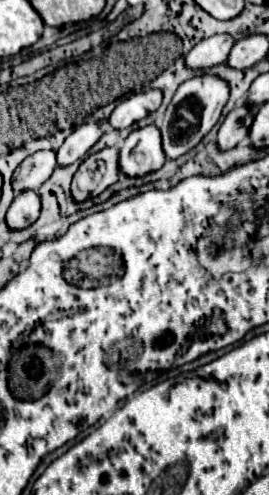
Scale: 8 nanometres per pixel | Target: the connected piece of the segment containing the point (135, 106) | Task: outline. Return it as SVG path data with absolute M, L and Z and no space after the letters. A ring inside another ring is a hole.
M148 90L148 92L138 92L134 96L130 96L128 100L120 102L114 112L110 114L110 124L116 130L128 128L134 122L140 122L142 118L146 118L148 114L152 114L158 106L162 104L162 92L160 90Z

